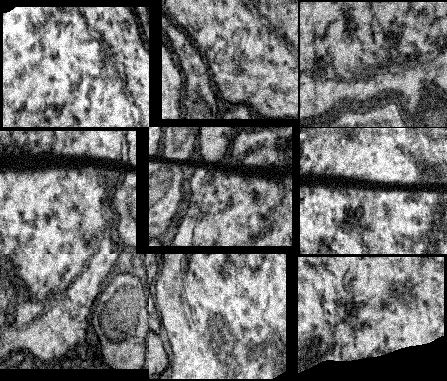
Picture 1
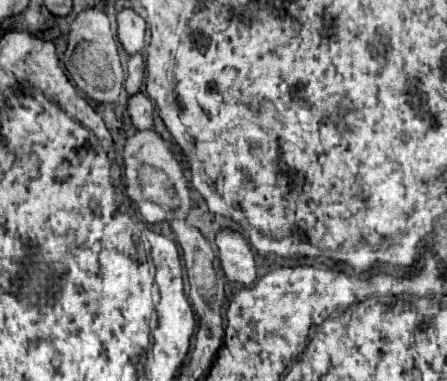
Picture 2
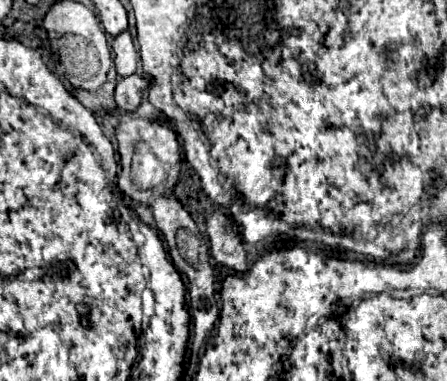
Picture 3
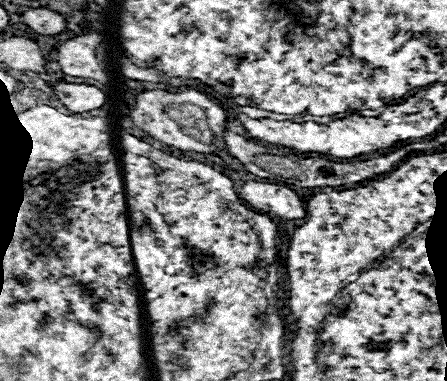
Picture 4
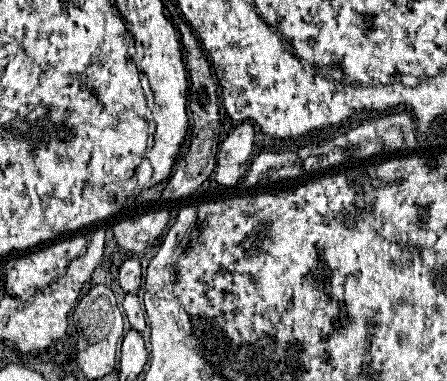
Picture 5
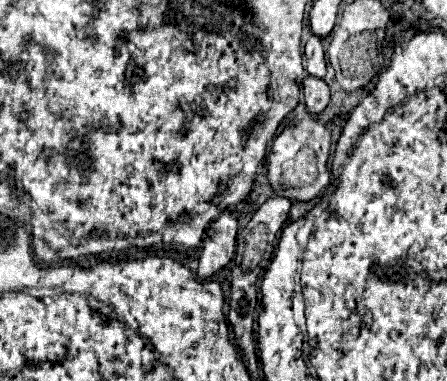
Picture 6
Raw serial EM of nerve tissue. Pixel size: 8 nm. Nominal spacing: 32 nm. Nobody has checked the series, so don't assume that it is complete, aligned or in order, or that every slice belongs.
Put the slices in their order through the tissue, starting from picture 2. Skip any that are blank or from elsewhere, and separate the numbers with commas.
2, 1, 4, 5, 6, 3

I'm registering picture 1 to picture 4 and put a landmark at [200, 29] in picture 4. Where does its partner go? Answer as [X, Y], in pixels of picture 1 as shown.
[50, 200]

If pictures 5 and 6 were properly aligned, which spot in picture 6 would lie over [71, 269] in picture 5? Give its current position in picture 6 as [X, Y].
[378, 113]

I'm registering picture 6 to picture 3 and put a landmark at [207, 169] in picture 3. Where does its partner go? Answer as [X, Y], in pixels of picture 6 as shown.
[244, 169]

